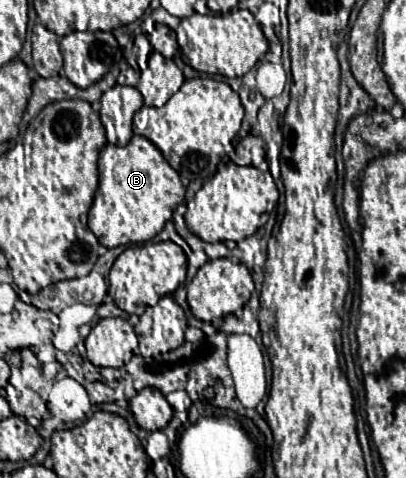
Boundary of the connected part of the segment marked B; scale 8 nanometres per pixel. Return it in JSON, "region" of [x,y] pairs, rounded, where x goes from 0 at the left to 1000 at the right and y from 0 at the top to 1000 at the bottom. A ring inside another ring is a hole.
{"region":[[[330,282],[310,308],[261,303],[246,316],[241,358],[246,387],[217,441],[217,475],[256,517],[369,504],[453,421],[443,366],[394,324],[394,312],[350,282]]]}

